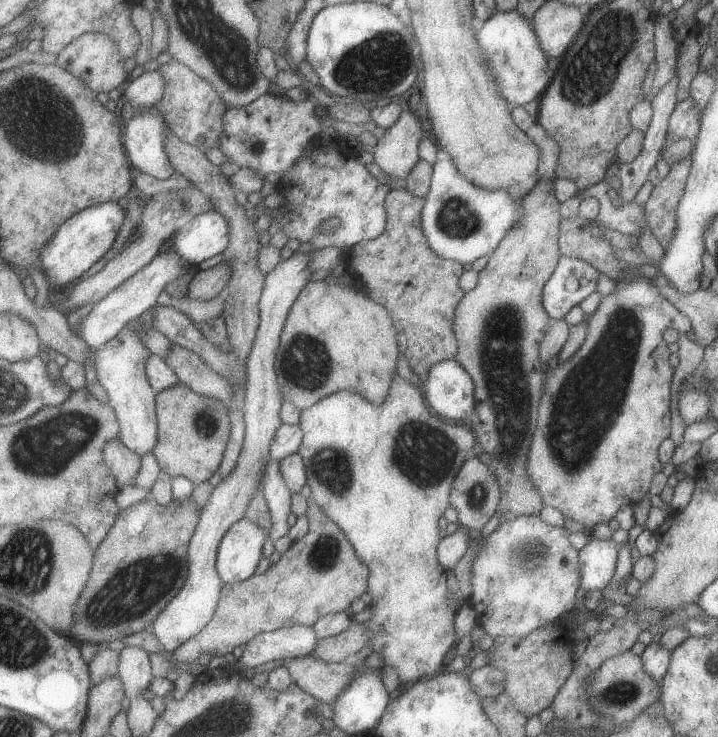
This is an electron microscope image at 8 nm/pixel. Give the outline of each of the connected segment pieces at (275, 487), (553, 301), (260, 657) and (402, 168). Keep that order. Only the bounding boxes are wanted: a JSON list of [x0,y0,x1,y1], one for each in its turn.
[[265,458,293,540],[542,255,600,319],[240,625,321,668],[374,112,424,182]]

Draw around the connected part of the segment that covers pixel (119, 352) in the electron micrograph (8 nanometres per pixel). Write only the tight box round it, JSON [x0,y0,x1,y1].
[97,326,161,454]

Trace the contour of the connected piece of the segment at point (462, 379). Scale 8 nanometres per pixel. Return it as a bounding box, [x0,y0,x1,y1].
[423,359,476,420]

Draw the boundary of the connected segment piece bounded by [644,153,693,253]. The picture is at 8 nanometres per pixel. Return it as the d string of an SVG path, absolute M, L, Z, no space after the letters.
M692 153L676 161L668 176L654 185L644 206L650 234L658 239L666 253L677 227L677 206L682 198L692 161Z

